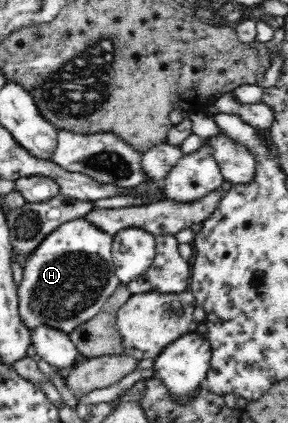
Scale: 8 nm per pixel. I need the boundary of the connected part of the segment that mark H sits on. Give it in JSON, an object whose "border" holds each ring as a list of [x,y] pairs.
{"border":[[[82,218],[60,224],[57,230],[45,236],[40,246],[23,260],[25,261],[23,277],[20,285],[17,286],[19,315],[29,332],[32,333],[37,325],[47,325],[69,335],[74,328],[87,323],[104,307],[109,296],[115,292],[119,284],[122,284],[115,272],[112,244],[112,234],[103,232],[99,227]]]}

